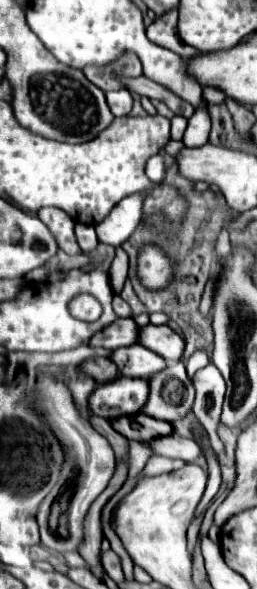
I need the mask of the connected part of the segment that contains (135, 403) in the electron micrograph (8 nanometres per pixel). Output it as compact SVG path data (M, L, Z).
M118 376L108 384L100 384L94 388L88 398L88 408L92 414L114 420L120 416L132 416L140 412L144 402L148 400L148 382Z

